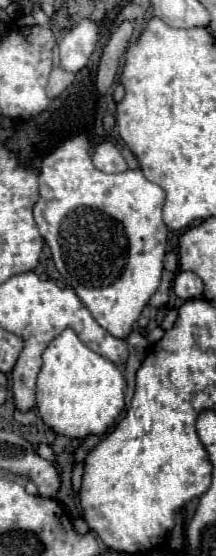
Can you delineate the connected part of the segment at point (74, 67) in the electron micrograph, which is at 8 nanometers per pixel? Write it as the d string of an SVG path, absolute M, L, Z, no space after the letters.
M91 20L79 22L75 28L67 30L59 42L59 66L67 72L77 74L89 62L99 38L99 24Z

